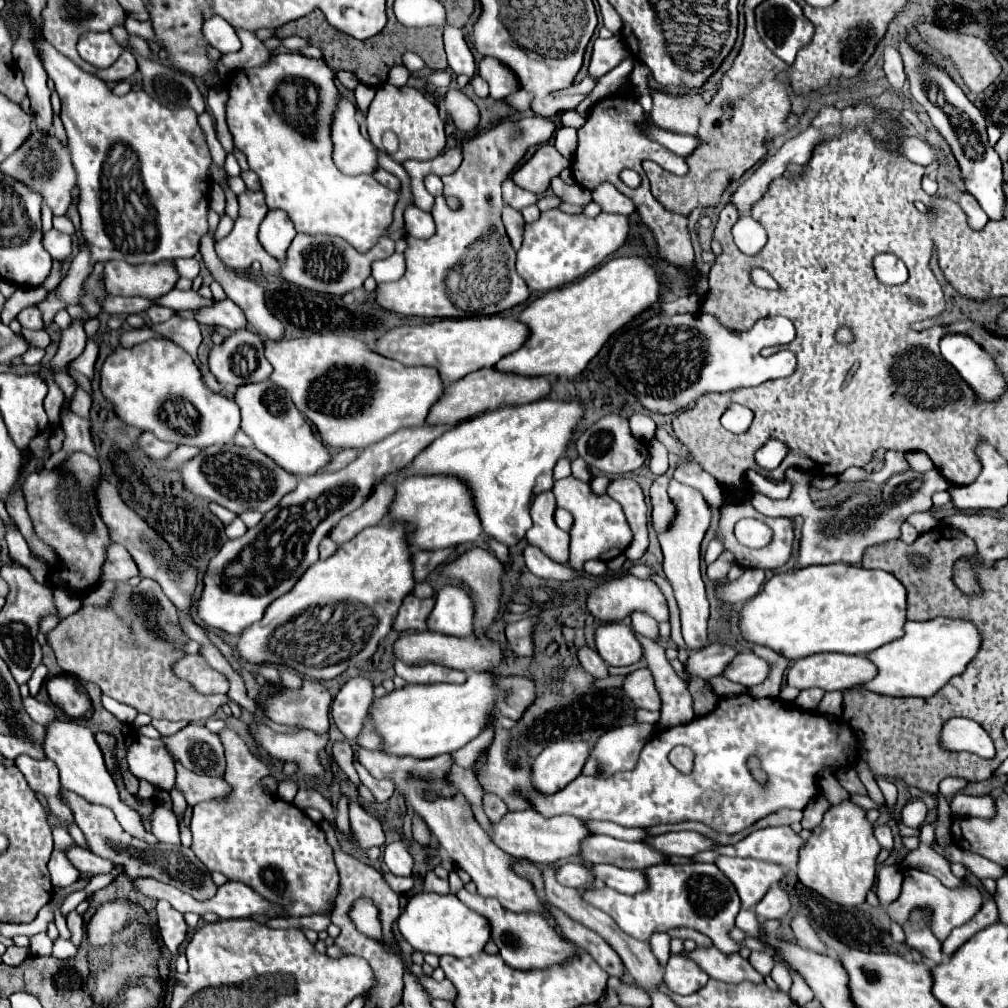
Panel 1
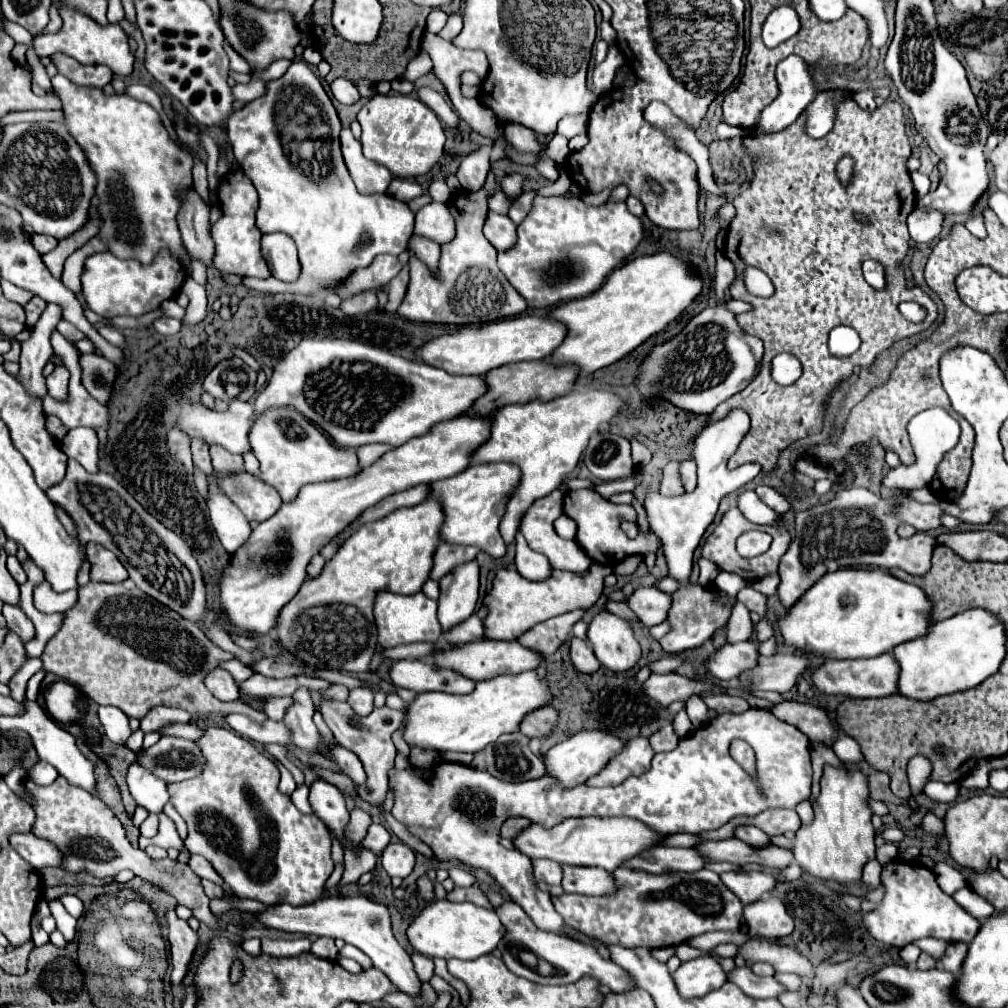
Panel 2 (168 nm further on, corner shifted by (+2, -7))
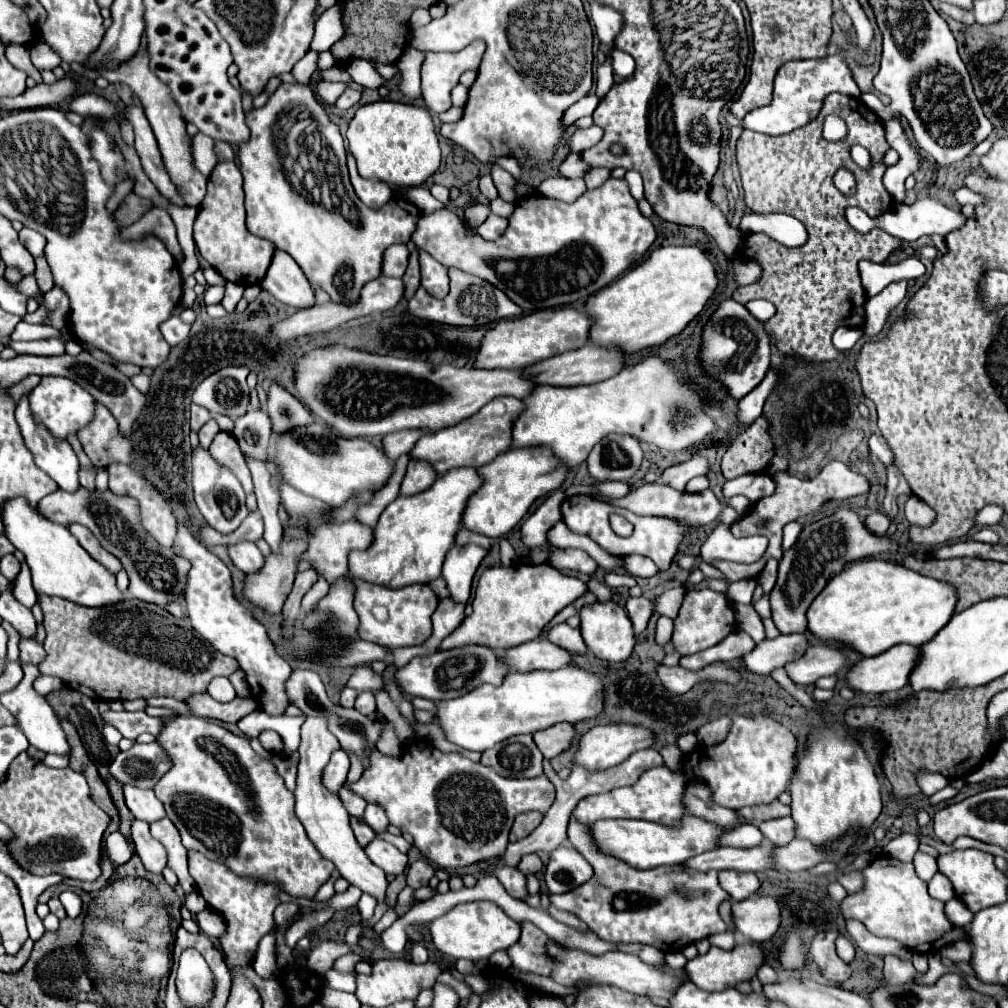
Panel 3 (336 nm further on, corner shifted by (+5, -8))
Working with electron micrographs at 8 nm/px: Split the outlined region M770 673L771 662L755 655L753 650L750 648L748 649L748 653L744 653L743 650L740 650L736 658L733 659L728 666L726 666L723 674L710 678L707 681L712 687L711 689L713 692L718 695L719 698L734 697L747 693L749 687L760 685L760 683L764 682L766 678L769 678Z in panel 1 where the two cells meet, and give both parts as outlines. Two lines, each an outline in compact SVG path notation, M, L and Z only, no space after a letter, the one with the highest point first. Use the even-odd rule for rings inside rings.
M748 649L748 653L740 650L735 659L726 666L723 675L733 683L739 683L747 688L760 685L771 673L771 662L763 659Z
M723 674L710 678L707 681L712 687L711 689L713 692L718 695L719 698L734 697L748 692L748 688L746 686L743 686L739 683L733 683Z

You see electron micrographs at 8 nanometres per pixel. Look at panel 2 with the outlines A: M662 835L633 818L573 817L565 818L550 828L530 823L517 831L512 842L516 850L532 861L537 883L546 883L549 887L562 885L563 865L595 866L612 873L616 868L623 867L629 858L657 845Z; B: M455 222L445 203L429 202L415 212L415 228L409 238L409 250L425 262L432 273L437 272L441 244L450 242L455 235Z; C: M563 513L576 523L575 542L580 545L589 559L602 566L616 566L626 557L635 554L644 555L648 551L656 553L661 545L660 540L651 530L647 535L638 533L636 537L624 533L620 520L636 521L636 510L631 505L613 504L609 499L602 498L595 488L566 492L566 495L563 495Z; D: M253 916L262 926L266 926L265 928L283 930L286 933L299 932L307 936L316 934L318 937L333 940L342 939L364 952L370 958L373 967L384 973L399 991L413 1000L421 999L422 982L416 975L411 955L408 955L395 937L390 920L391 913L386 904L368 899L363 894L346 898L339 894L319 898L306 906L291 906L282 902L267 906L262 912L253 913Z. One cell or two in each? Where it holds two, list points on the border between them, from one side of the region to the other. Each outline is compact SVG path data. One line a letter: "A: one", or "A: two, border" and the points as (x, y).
A: two, border (532, 861), (546, 858), (563, 864)
B: two, border (413, 235), (418, 233), (428, 236), (440, 245)
C: one
D: one

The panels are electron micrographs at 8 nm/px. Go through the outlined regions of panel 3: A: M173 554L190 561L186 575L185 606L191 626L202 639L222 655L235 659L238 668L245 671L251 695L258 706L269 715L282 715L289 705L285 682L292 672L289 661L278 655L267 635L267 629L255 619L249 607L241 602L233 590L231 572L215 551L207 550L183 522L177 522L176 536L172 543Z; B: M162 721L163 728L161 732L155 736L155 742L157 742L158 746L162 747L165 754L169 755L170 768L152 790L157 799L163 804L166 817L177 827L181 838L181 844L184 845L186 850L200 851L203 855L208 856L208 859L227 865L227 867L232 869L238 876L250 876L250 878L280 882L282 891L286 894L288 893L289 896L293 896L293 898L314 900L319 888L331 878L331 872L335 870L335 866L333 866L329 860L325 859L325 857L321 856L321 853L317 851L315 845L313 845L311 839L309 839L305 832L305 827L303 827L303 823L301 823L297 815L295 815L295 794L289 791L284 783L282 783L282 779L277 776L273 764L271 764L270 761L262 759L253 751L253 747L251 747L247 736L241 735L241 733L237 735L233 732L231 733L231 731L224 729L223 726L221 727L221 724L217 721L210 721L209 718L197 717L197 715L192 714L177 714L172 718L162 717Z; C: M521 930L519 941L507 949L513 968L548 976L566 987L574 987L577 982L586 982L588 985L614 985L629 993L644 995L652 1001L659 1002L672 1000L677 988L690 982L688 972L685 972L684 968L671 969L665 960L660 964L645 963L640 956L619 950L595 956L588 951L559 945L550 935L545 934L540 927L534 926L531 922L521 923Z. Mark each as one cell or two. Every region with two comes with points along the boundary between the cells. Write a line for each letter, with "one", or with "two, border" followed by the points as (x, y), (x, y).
A: one
B: one
C: one

